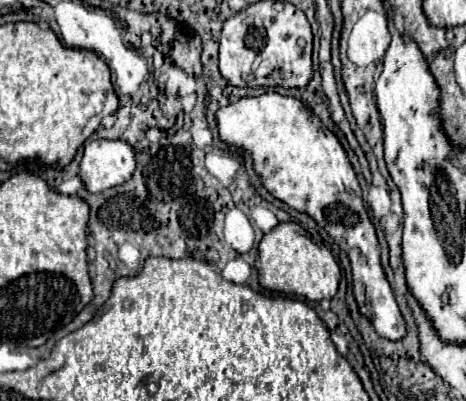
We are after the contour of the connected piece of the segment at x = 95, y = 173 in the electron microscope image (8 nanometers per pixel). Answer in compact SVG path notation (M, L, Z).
M92 140L84 146L80 172L88 192L102 192L124 184L134 172L136 158L132 148L122 140Z

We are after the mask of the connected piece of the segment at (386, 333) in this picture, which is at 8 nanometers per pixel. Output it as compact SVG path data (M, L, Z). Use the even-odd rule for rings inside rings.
M278 92L248 96L222 106L216 110L216 122L222 142L252 154L254 170L262 186L290 208L312 216L348 254L360 314L372 322L382 338L400 340L406 334L406 322L384 276L376 230L362 204L356 172L338 138L328 132L320 124L320 118L298 98Z

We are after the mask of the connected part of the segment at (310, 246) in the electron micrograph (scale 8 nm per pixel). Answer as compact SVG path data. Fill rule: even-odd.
M282 222L264 234L258 244L258 258L258 282L264 290L298 296L310 302L320 302L324 298L330 300L338 292L340 266L336 264L332 252L326 246L314 244L306 230L296 222Z

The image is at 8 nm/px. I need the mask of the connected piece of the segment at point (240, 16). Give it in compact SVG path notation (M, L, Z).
M256 2L228 18L220 34L220 74L232 86L304 88L312 78L312 30L306 14L290 2Z

